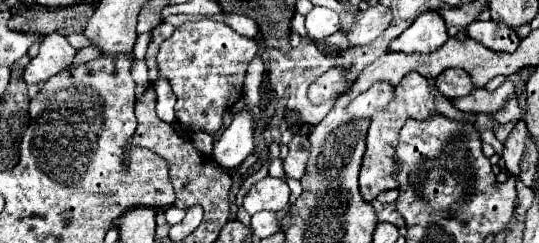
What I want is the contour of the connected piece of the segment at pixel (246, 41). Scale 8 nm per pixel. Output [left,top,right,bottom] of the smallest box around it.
[158,18,254,136]

